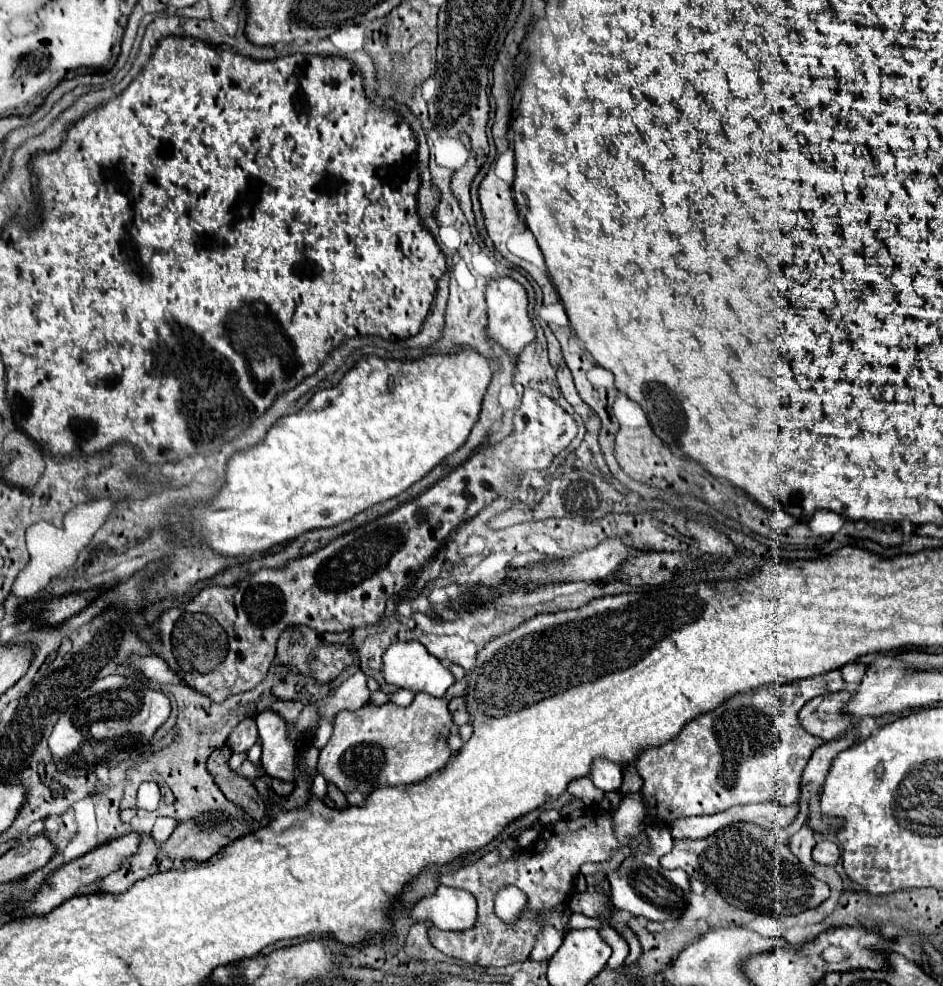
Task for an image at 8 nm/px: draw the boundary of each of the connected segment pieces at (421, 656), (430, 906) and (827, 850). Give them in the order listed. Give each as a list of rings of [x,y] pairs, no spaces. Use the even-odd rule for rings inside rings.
[[[402,641],[402,643],[394,643],[386,649],[384,653],[384,679],[386,683],[392,683],[396,687],[402,689],[412,689],[414,693],[426,691],[432,697],[444,697],[446,689],[454,683],[452,673],[434,657],[428,653],[428,649],[420,643],[420,641]]]
[[[440,885],[440,889],[414,905],[410,917],[415,923],[431,921],[440,929],[462,931],[476,921],[476,897],[470,891]]]
[[[820,841],[814,851],[812,851],[812,859],[818,865],[836,865],[840,859],[840,847],[834,841]]]

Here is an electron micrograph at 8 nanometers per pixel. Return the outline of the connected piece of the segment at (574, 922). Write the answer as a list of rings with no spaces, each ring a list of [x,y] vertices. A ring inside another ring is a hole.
[[[572,913],[570,915],[570,923],[568,923],[568,929],[588,929],[588,927],[598,927],[598,919],[592,919],[592,917],[586,917],[582,913]]]

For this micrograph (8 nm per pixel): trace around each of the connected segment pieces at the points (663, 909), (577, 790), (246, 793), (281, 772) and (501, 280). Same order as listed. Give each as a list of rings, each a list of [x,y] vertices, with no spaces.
[[[650,823],[646,828],[651,853],[636,853],[626,857],[618,869],[608,873],[608,897],[616,909],[628,911],[632,915],[640,915],[652,921],[670,921],[680,915],[686,907],[686,899],[690,895],[688,875],[680,869],[662,869],[658,857],[662,857],[672,849],[673,839],[666,825]]]
[[[590,777],[574,779],[574,781],[568,785],[568,793],[570,793],[572,797],[580,799],[580,801],[582,801],[584,805],[588,805],[588,807],[594,805],[594,803],[598,803],[598,801],[604,797],[604,793],[594,787],[594,783],[592,783]]]
[[[224,745],[220,749],[216,749],[210,757],[208,757],[208,773],[214,777],[216,785],[220,787],[220,791],[232,801],[236,803],[240,809],[248,811],[248,815],[252,815],[256,821],[262,821],[266,815],[266,801],[258,795],[258,791],[254,789],[254,785],[236,775],[230,767],[228,767],[228,759],[230,759],[232,751]]]
[[[262,711],[256,717],[258,733],[262,741],[262,767],[264,771],[280,781],[296,779],[296,743],[288,735],[288,725],[274,711]]]
[[[498,277],[486,285],[486,303],[488,303],[488,335],[496,339],[504,349],[514,357],[520,355],[522,347],[534,339],[534,325],[528,317],[528,295],[526,289],[512,277]]]

